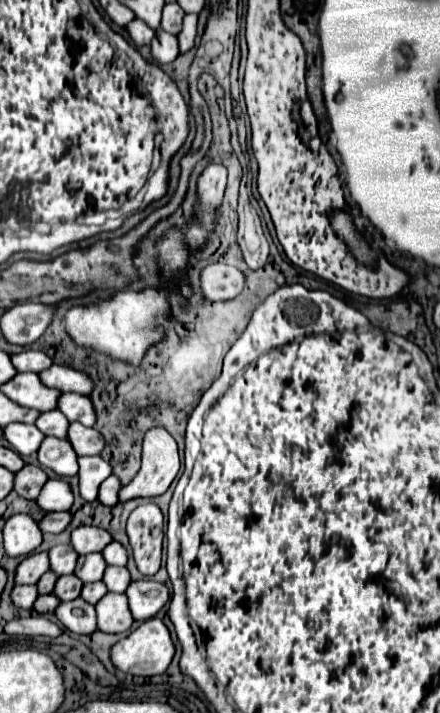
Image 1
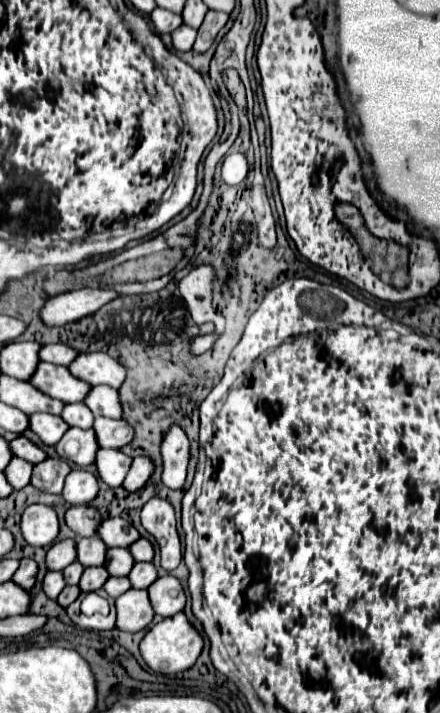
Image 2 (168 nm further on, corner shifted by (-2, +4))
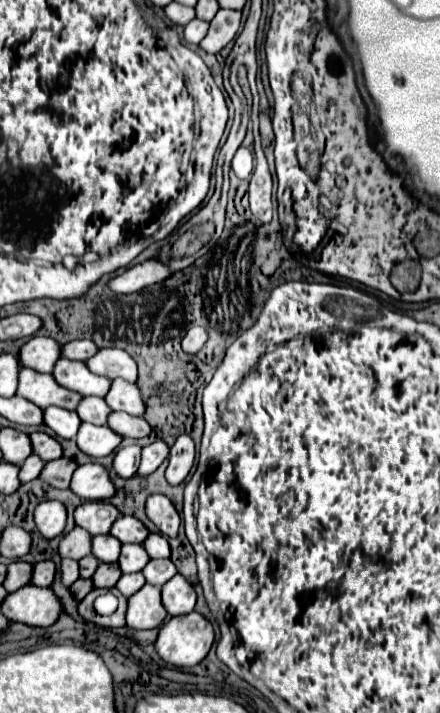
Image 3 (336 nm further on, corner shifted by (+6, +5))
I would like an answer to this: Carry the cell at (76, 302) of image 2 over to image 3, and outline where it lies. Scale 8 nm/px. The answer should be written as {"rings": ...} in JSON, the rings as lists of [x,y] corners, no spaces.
{"rings":[[[148,259],[144,263],[138,263],[138,265],[130,267],[124,275],[112,279],[110,287],[116,293],[134,293],[134,291],[140,291],[148,285],[166,281],[172,275],[174,275],[174,271],[166,263],[162,263],[158,259]]]}

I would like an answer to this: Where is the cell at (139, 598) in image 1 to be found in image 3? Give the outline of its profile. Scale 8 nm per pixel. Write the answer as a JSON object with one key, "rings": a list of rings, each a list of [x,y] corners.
{"rings":[[[176,575],[176,577],[172,577],[172,581],[168,581],[162,587],[162,601],[164,601],[164,607],[168,609],[170,617],[186,615],[186,613],[194,611],[196,591],[182,575]]]}

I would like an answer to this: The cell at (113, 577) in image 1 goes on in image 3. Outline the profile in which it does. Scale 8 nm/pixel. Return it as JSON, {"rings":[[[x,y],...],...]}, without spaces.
{"rings":[[[152,559],[146,567],[144,567],[144,577],[146,577],[146,583],[152,583],[152,585],[164,585],[166,581],[170,581],[178,569],[176,565],[170,561],[170,559]]]}

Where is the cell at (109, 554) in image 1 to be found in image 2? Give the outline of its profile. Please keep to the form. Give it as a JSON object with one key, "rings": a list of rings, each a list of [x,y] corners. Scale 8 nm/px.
{"rings":[[[144,538],[136,540],[134,544],[130,544],[130,546],[128,546],[128,552],[132,554],[134,562],[150,562],[150,560],[154,558],[154,548],[152,548],[152,544],[150,544],[148,540],[144,540]]]}

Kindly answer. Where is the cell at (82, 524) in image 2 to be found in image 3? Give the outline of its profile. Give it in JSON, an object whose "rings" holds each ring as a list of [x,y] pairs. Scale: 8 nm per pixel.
{"rings":[[[90,501],[80,505],[74,511],[76,517],[76,525],[88,529],[92,535],[102,535],[102,533],[110,533],[110,527],[114,525],[114,521],[120,517],[122,513],[118,511],[118,507],[114,507],[108,501]]]}

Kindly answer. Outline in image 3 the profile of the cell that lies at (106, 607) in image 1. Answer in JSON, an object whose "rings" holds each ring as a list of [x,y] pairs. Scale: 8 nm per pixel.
{"rings":[[[144,585],[138,593],[134,593],[128,599],[128,613],[126,613],[128,627],[158,629],[168,619],[160,595],[162,595],[162,587],[158,585]]]}

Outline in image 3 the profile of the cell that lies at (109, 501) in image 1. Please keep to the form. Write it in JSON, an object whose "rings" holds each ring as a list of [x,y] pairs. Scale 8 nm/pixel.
{"rings":[[[156,439],[152,445],[144,447],[144,453],[142,453],[142,459],[140,459],[140,469],[138,469],[138,475],[150,475],[152,471],[156,471],[164,459],[168,459],[168,453],[170,453],[170,447],[166,445],[166,441],[162,439]]]}

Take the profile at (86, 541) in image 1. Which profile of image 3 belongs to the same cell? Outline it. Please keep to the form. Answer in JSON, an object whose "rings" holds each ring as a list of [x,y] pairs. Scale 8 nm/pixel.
{"rings":[[[124,515],[120,517],[120,521],[116,521],[116,525],[112,525],[110,533],[122,543],[144,543],[150,535],[150,529],[140,519]]]}

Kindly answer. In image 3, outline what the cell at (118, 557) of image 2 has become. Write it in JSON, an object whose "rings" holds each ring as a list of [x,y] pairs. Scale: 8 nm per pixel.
{"rings":[[[130,543],[130,545],[124,545],[118,565],[120,569],[124,569],[124,573],[136,573],[136,571],[142,571],[148,561],[150,561],[150,555],[146,553],[144,545]]]}

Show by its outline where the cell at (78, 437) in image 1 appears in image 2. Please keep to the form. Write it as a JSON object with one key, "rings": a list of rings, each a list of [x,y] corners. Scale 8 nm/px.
{"rings":[[[98,416],[94,420],[94,434],[100,448],[122,448],[132,440],[132,428],[124,420]]]}

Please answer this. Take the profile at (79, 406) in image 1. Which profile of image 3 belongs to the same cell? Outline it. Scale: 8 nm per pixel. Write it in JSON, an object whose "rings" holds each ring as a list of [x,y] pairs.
{"rings":[[[120,377],[114,379],[112,389],[106,395],[106,401],[114,411],[126,411],[132,415],[144,415],[146,411],[146,401],[140,393],[140,387]]]}

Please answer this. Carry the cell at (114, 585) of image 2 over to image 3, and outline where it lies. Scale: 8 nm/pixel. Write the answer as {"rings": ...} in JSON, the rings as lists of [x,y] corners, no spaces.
{"rings":[[[130,573],[130,575],[124,575],[120,577],[120,581],[116,583],[116,589],[120,589],[126,597],[134,595],[136,591],[140,591],[144,587],[144,575],[142,573]]]}

